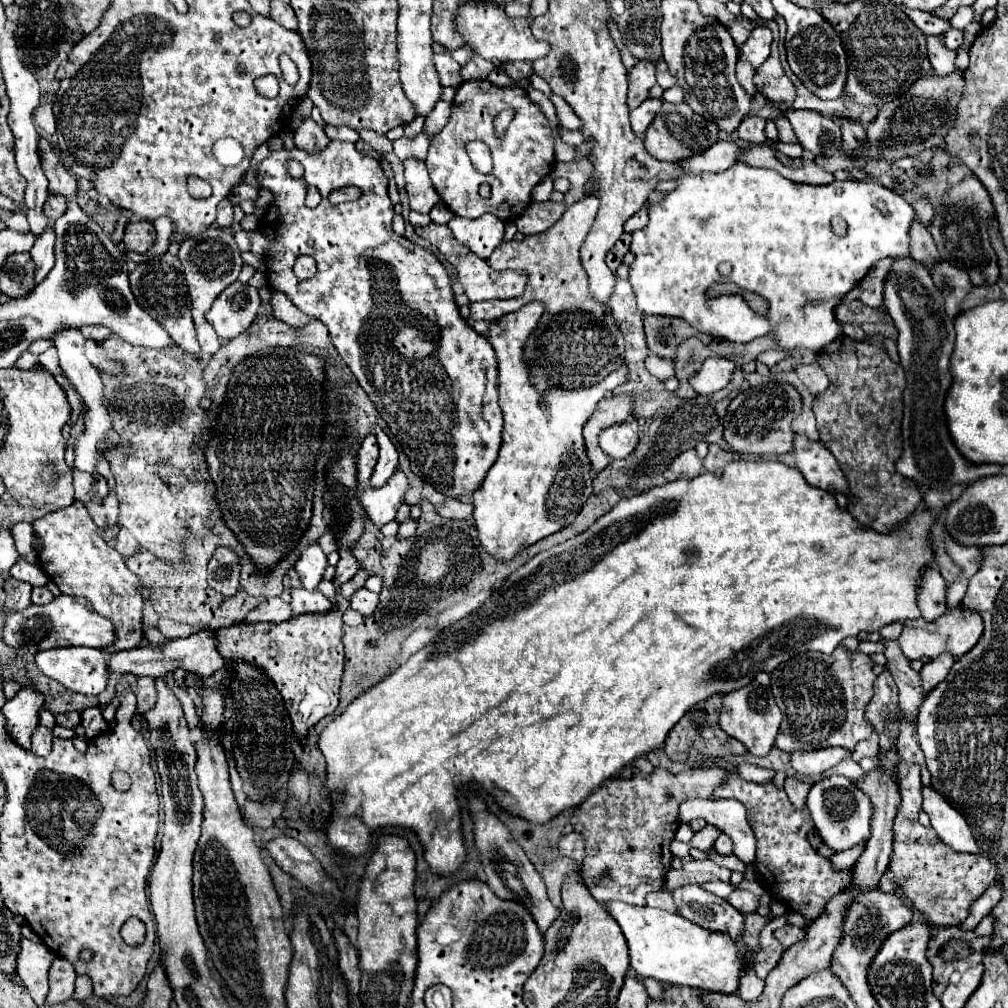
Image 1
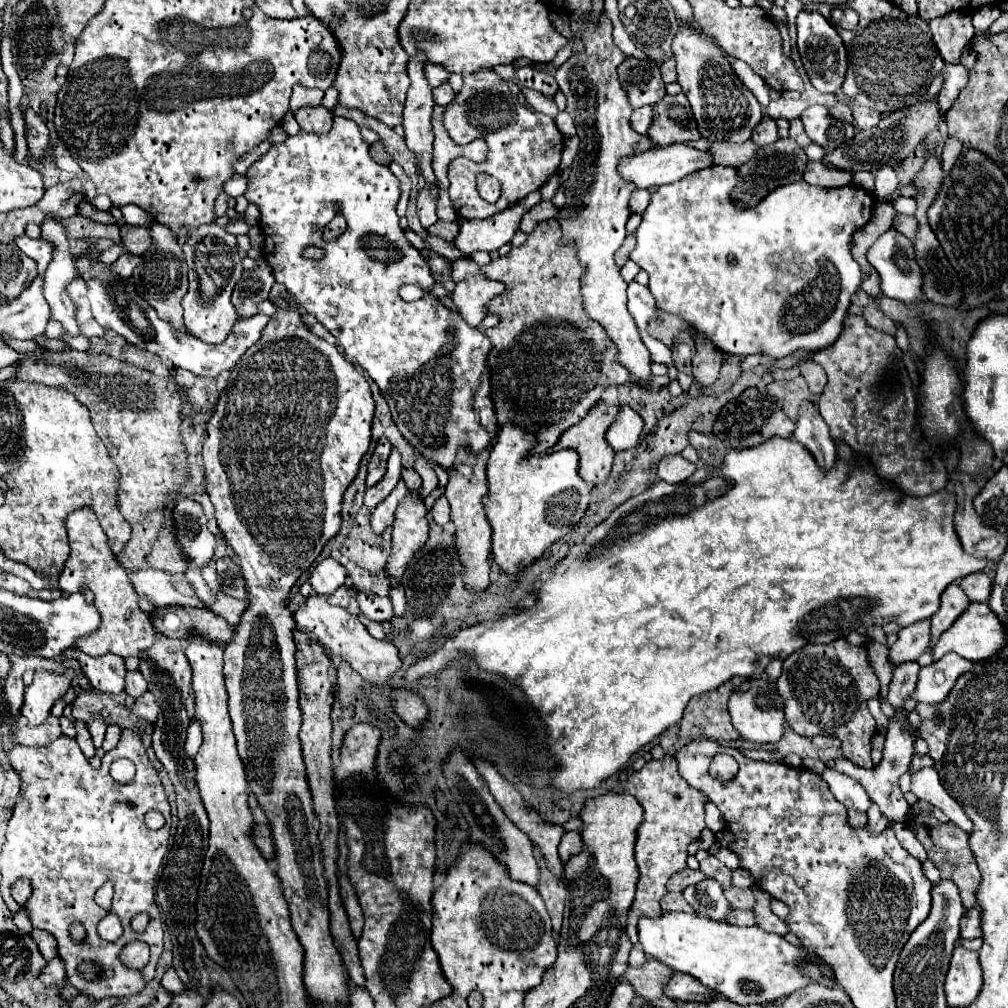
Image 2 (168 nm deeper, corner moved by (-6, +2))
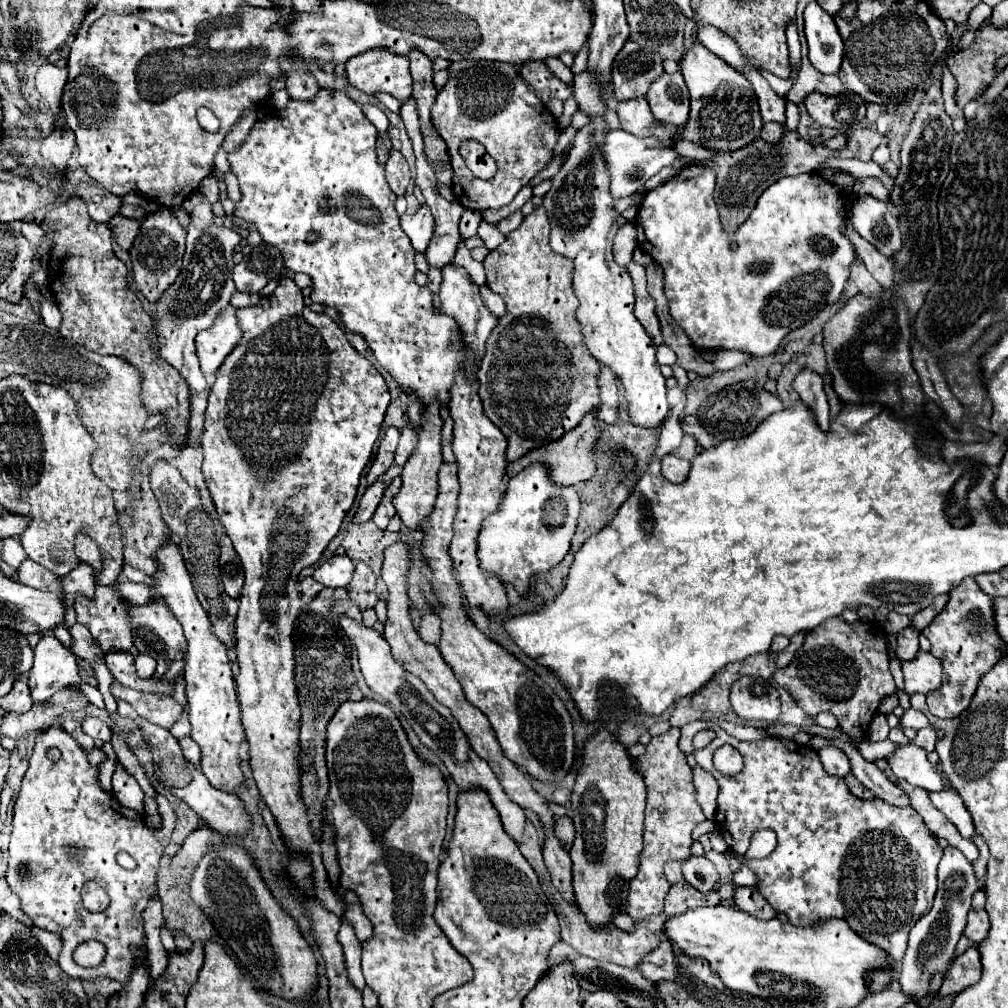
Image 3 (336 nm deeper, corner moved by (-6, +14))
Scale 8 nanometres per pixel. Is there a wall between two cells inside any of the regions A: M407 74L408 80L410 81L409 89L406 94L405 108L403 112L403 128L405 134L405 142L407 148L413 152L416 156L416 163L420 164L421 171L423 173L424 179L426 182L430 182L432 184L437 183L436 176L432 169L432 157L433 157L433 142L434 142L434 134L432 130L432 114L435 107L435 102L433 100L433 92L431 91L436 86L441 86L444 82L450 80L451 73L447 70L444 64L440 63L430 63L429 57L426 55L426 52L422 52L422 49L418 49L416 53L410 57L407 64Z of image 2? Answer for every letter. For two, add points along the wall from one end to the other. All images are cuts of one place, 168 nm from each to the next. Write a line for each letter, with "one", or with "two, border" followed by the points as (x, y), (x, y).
A: two, border (429, 62), (425, 66), (425, 77), (432, 88)

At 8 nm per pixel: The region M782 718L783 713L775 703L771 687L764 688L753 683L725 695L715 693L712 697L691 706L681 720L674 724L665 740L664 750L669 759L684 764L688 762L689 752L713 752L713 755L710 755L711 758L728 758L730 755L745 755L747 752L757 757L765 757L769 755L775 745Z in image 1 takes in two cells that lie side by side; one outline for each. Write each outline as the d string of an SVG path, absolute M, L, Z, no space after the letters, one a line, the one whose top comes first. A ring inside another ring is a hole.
M753 683L722 695L722 707L719 713L721 729L729 736L742 742L751 755L757 757L769 755L775 745L782 718L783 713L775 703L771 687L764 688Z
M715 693L712 697L691 706L689 711L674 724L664 743L664 750L669 759L687 764L689 752L713 752L711 758L728 758L728 756L745 755L748 751L742 742L729 736L721 729L719 713L722 707L722 693Z

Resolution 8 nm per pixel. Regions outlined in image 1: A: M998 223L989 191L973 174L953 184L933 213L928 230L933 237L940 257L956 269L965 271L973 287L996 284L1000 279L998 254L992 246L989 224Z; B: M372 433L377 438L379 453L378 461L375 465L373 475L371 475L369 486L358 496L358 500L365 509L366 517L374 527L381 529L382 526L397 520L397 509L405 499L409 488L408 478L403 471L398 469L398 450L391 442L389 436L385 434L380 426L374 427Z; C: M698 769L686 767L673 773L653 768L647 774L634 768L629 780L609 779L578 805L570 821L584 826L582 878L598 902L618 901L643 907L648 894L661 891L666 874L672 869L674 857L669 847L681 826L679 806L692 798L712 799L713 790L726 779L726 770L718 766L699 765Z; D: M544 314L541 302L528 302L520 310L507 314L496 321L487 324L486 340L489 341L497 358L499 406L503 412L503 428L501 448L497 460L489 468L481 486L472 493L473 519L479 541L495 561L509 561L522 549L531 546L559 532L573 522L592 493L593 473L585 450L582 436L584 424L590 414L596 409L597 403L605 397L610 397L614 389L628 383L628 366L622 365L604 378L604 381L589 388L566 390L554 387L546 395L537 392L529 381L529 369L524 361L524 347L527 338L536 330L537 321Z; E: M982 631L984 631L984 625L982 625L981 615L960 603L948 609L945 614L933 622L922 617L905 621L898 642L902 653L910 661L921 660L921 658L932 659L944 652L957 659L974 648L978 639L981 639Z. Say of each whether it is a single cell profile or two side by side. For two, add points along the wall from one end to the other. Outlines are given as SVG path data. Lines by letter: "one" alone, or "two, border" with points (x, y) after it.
A: one
B: two, border (398, 469), (381, 487), (369, 486)
C: one
D: one
E: one

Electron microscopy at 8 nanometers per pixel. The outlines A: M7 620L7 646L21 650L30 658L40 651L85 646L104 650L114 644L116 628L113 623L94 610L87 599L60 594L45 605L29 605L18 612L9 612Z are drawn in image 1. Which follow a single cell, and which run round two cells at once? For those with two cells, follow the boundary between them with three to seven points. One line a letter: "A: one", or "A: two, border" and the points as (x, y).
A: one

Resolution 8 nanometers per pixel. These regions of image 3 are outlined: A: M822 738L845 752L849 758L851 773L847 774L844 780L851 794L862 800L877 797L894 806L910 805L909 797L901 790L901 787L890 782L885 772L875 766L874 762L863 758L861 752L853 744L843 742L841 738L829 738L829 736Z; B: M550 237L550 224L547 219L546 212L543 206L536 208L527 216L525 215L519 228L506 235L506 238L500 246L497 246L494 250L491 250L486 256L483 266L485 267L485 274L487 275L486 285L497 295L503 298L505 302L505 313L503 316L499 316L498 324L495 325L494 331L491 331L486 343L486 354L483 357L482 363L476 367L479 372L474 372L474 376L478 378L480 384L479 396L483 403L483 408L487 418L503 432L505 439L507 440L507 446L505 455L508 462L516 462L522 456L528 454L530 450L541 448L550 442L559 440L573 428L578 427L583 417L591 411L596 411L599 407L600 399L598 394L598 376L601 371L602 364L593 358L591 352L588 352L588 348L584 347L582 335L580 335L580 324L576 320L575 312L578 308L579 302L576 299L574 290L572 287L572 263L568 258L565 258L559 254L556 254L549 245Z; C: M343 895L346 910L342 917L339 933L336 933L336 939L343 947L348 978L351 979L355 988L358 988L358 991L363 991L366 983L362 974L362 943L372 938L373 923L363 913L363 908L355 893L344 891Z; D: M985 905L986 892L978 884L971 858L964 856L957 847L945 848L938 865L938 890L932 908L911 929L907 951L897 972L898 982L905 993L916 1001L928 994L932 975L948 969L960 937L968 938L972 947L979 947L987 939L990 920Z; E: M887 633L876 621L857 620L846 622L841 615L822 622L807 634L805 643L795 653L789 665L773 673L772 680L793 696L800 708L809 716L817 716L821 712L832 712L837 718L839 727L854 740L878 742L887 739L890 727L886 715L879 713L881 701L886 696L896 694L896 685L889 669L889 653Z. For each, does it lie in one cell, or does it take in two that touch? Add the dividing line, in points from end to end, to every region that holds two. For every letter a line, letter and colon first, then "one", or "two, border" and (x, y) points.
A: two, border (851, 772), (863, 783), (875, 796)
B: one
C: two, border (342, 919), (352, 928), (354, 935), (361, 943)
D: two, border (982, 888), (972, 896), (963, 935)
E: two, border (877, 711), (870, 719), (865, 738)

